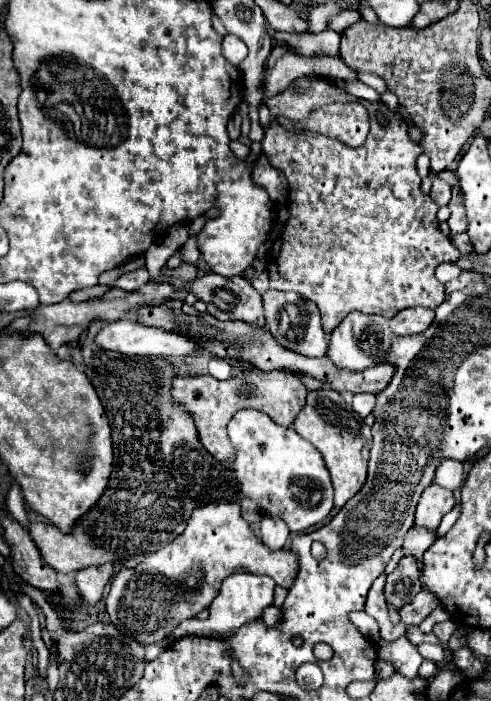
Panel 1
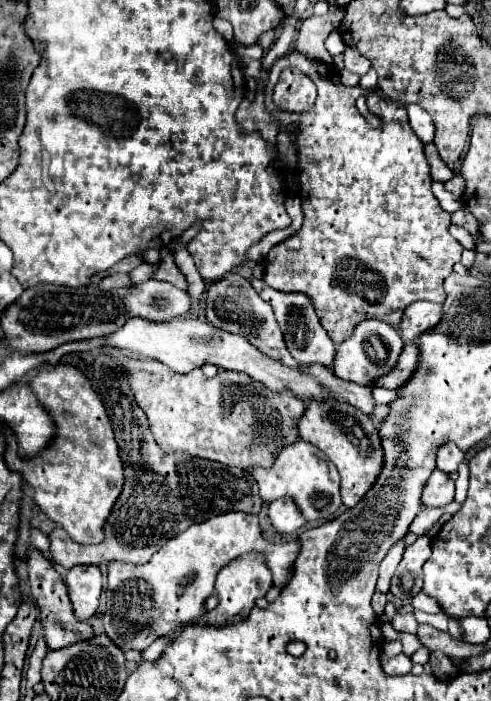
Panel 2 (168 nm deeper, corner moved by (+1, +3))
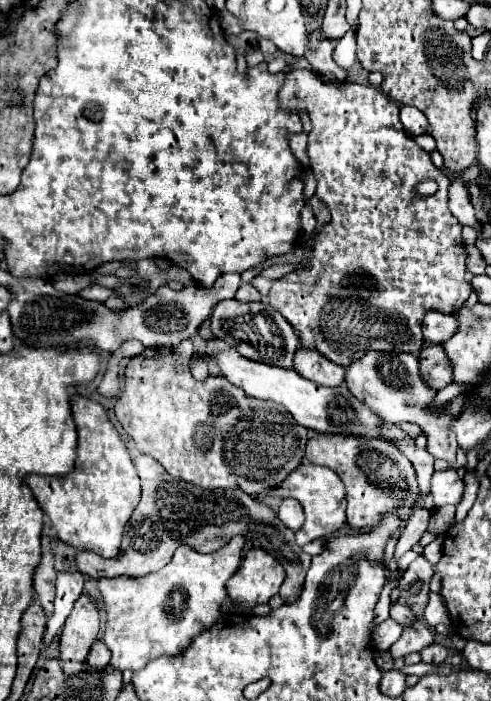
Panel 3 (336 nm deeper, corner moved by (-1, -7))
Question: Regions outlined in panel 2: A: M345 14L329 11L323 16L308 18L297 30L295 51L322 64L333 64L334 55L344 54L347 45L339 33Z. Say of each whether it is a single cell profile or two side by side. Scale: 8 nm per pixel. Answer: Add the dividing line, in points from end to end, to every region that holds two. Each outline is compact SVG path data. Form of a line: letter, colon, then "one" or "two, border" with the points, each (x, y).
A: two, border (338, 30), (334, 29), (324, 42), (327, 52), (332, 56)

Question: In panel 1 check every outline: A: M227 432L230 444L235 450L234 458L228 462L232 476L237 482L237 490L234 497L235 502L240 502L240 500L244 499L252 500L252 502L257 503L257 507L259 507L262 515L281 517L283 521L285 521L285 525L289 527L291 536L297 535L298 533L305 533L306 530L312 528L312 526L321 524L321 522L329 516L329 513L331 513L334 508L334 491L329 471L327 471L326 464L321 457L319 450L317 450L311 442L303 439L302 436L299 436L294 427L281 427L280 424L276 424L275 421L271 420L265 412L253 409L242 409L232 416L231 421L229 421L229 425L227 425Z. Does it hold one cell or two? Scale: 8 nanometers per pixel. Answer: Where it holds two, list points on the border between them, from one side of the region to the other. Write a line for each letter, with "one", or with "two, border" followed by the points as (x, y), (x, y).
A: one

